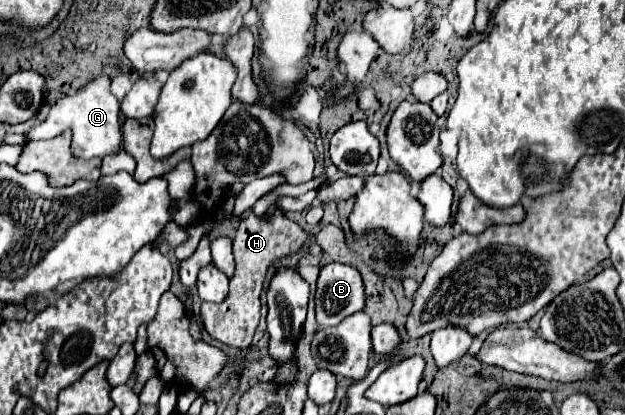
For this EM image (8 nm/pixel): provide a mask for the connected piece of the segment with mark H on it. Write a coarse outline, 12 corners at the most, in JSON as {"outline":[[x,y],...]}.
{"outline":[[283,209],[247,213],[221,305],[201,305],[213,339],[251,345],[269,265],[307,245]]}

